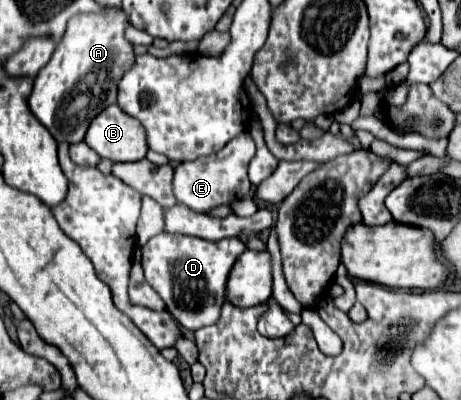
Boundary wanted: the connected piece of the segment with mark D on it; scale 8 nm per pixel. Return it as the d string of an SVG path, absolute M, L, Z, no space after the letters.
M159 233L143 247L143 269L147 283L161 295L173 319L189 331L213 325L225 303L225 283L233 261L245 251L237 237L205 241L199 237L181 237L177 233Z

